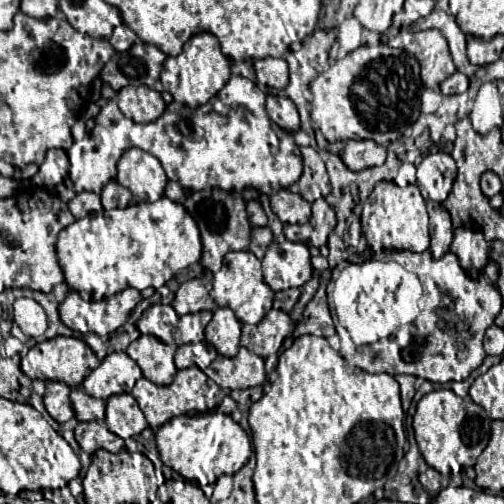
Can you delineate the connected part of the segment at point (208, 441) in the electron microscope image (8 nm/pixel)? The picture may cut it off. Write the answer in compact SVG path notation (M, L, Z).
M218 410L196 416L176 416L168 420L156 432L156 446L160 452L160 460L166 466L200 487L207 485L207 478L210 484L214 484L218 476L238 472L252 454L248 434L228 414L222 414Z

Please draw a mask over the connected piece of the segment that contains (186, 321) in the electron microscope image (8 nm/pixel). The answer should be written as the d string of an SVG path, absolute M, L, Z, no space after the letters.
M186 314L180 316L180 324L174 334L176 344L188 344L188 342L202 342L204 340L204 326L200 322L200 314Z

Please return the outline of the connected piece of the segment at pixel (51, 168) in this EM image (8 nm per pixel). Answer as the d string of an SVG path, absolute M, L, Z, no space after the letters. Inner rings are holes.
M54 148L54 150L46 152L46 160L44 160L44 164L40 166L38 174L32 180L34 180L36 186L52 190L66 178L68 168L70 168L70 164L68 164L66 152Z

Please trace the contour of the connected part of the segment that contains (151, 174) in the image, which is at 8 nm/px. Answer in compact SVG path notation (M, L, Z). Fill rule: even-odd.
M128 148L118 162L116 182L128 188L138 200L156 202L164 196L168 178L158 158L140 148Z

